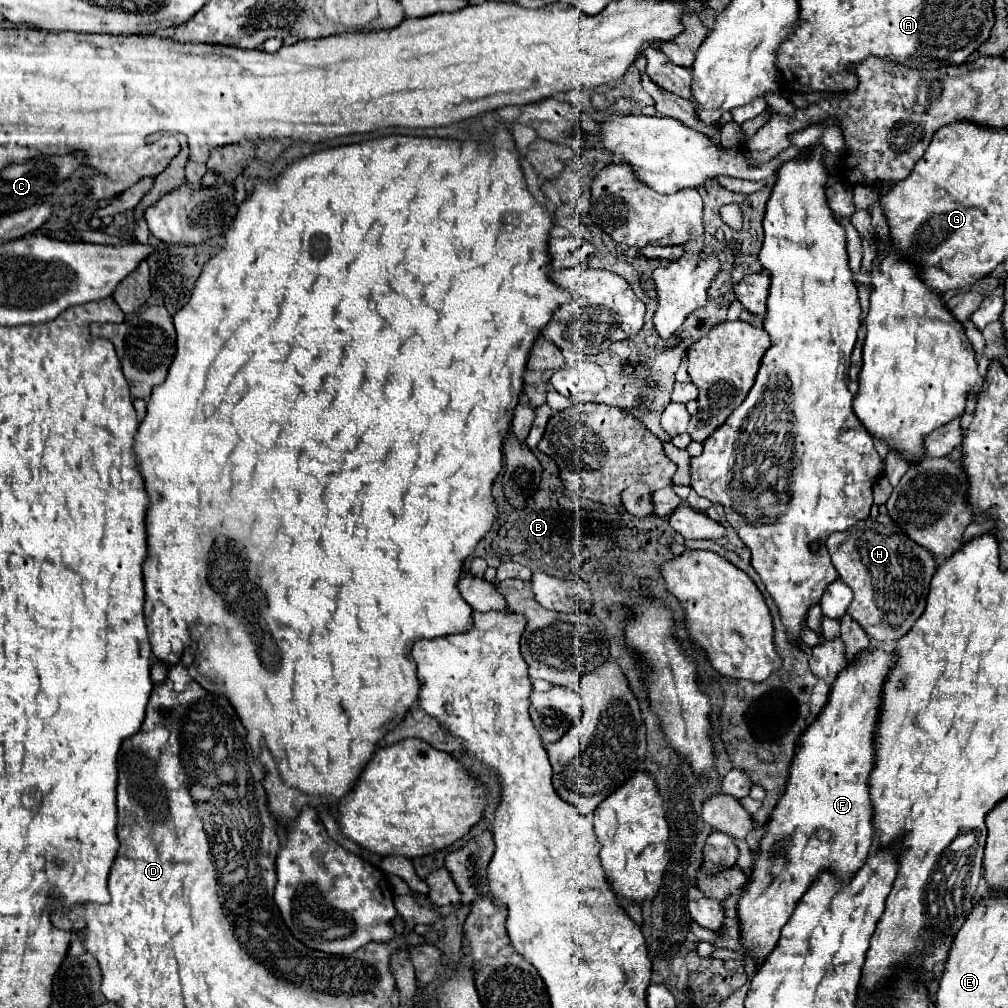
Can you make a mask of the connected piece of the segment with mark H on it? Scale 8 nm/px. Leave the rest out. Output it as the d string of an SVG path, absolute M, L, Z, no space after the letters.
M879 515L877 519L867 517L849 531L833 533L827 539L827 551L831 555L831 563L837 569L839 577L853 589L855 597L849 607L849 615L863 627L863 631L871 639L881 643L897 641L923 615L927 593L929 593L929 581L935 573L933 555L921 545L917 545L915 541L911 541L887 515Z

